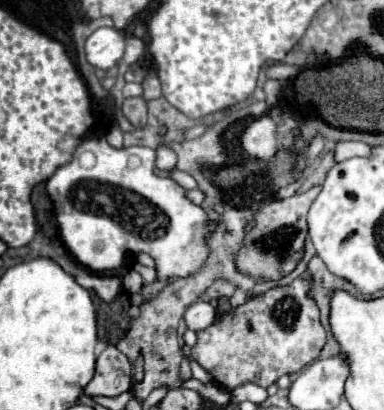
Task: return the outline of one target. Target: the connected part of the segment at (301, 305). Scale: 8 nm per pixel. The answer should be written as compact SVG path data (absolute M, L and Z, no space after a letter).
M296 278L288 286L270 288L264 294L250 296L238 308L222 314L210 328L198 332L198 342L192 348L194 360L228 392L246 382L268 388L280 376L300 372L318 358L326 344L318 308L306 292L306 282Z

